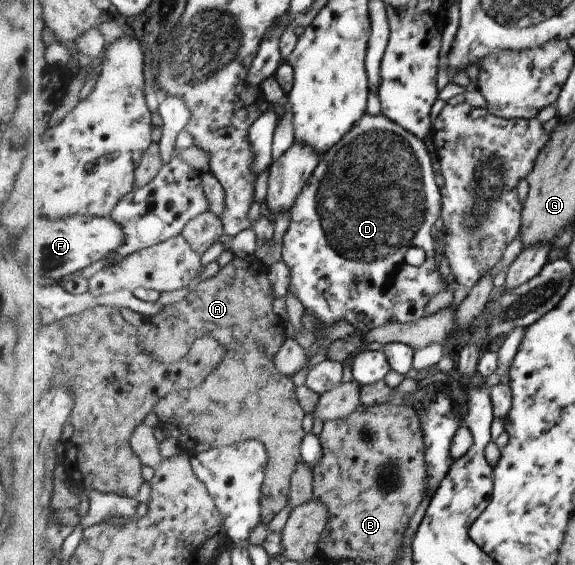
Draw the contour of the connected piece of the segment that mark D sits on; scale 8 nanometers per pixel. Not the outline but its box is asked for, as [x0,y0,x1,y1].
[281,111,451,339]

